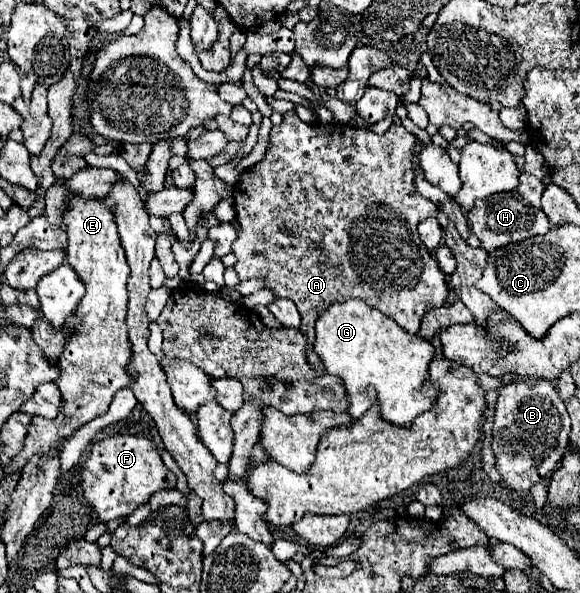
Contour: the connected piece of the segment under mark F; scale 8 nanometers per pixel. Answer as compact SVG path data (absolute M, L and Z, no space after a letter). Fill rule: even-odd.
M118 435L94 443L82 477L84 499L98 513L102 523L130 515L134 509L148 503L156 491L176 487L176 475L166 469L156 445L134 435Z

